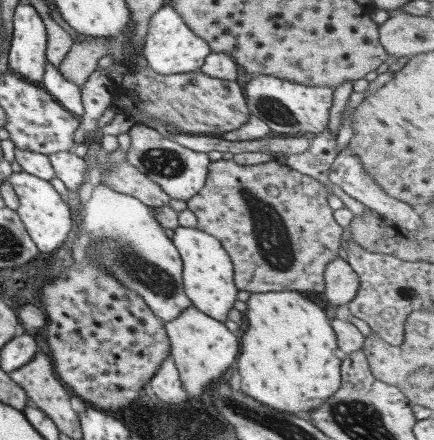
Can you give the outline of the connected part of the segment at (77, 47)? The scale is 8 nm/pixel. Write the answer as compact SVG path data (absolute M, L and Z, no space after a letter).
M94 38L88 41L73 43L64 61L56 66L62 76L75 84L82 86L93 70L98 69L98 60L106 56L110 46L109 38Z

